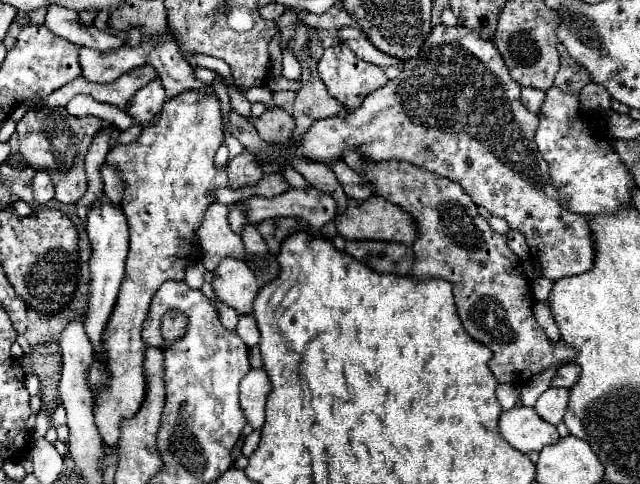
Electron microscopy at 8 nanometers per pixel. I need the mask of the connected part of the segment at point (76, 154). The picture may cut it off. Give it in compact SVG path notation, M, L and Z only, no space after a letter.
M42 108L28 112L16 128L20 138L20 152L28 166L34 170L46 170L56 188L56 200L62 204L76 204L88 188L88 178L84 178L84 154L92 144L94 136L100 132L104 122L94 116L76 118L66 112L66 108Z

